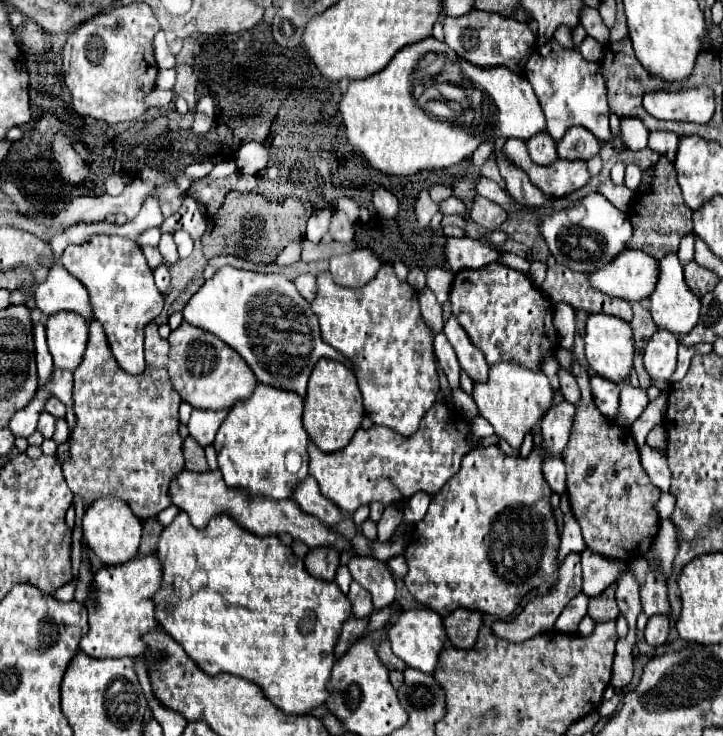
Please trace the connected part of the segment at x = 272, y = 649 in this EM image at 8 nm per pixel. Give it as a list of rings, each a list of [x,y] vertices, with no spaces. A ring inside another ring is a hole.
[[[180,511],[174,521],[162,529],[160,533],[160,539],[158,539],[158,545],[154,549],[154,553],[158,555],[158,561],[162,565],[162,581],[160,581],[160,589],[156,591],[156,597],[152,599],[154,601],[154,611],[156,611],[156,621],[160,623],[162,629],[166,629],[176,641],[180,641],[180,645],[186,649],[188,657],[204,671],[204,673],[210,673],[210,675],[218,675],[220,671],[222,673],[232,673],[232,675],[238,675],[246,681],[252,681],[256,685],[260,685],[260,689],[264,689],[264,695],[280,709],[284,709],[284,713],[290,713],[290,715],[304,715],[308,713],[312,707],[318,707],[318,705],[324,705],[326,699],[328,699],[328,689],[326,689],[326,683],[330,679],[330,669],[334,665],[334,657],[332,657],[332,649],[334,649],[334,643],[336,643],[336,637],[342,629],[342,623],[352,615],[350,611],[350,601],[348,597],[338,589],[338,585],[334,581],[322,581],[322,579],[316,579],[312,575],[308,575],[304,563],[300,557],[296,557],[292,553],[290,547],[282,545],[280,539],[276,535],[272,537],[260,537],[260,535],[254,535],[250,533],[248,529],[240,527],[232,517],[228,515],[218,515],[218,517],[212,517],[212,521],[208,521],[208,525],[204,529],[198,529],[194,527],[190,521],[188,521],[188,515],[184,511]],[[198,567],[204,567],[206,571],[206,585],[198,591],[192,593],[192,587],[190,587],[190,577],[192,573],[198,569]]]

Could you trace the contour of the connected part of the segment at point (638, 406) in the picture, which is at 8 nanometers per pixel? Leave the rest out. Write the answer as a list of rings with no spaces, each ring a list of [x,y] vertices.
[[[624,385],[622,403],[620,403],[620,417],[614,419],[614,423],[630,429],[632,423],[634,423],[634,421],[640,417],[640,413],[646,409],[646,405],[648,405],[646,389],[632,387],[632,385]]]

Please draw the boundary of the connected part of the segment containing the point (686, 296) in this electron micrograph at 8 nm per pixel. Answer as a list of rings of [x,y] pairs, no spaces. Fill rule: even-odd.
[[[668,253],[664,259],[658,261],[658,281],[656,281],[656,289],[654,293],[650,293],[648,297],[648,309],[650,315],[654,319],[654,323],[660,329],[668,329],[674,335],[686,335],[688,331],[694,329],[696,321],[698,321],[698,311],[700,311],[700,297],[696,297],[690,287],[684,281],[684,273],[682,273],[682,265],[678,261],[676,253]]]

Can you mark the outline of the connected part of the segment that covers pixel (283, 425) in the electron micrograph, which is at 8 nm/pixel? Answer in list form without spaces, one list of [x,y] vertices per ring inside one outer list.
[[[256,385],[250,399],[238,401],[226,421],[220,425],[214,449],[218,455],[218,469],[228,487],[248,489],[252,495],[268,495],[272,499],[288,499],[292,489],[308,475],[308,433],[302,427],[302,397],[272,389],[270,385]]]

